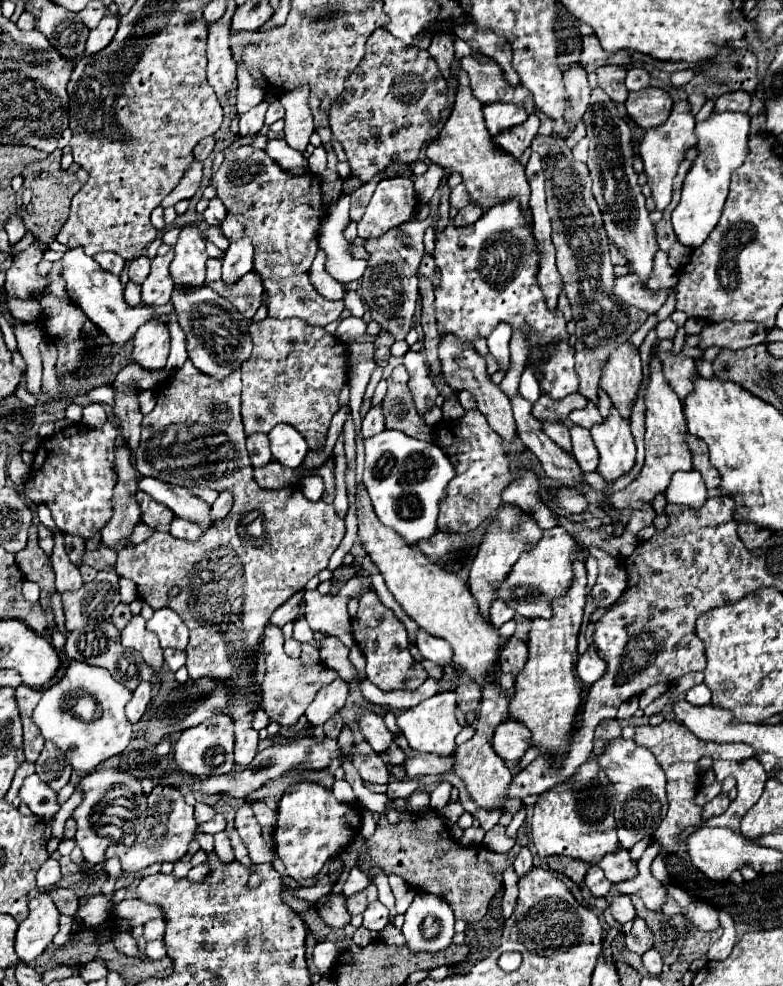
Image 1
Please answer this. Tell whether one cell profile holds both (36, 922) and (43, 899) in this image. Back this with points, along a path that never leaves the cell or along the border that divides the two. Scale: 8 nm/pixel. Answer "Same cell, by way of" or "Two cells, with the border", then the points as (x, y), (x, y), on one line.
Same cell, by way of (40, 909)

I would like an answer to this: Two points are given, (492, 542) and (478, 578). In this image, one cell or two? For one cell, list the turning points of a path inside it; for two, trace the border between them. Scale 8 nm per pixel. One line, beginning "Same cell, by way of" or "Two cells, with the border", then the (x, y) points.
Same cell, by way of (481, 560)

